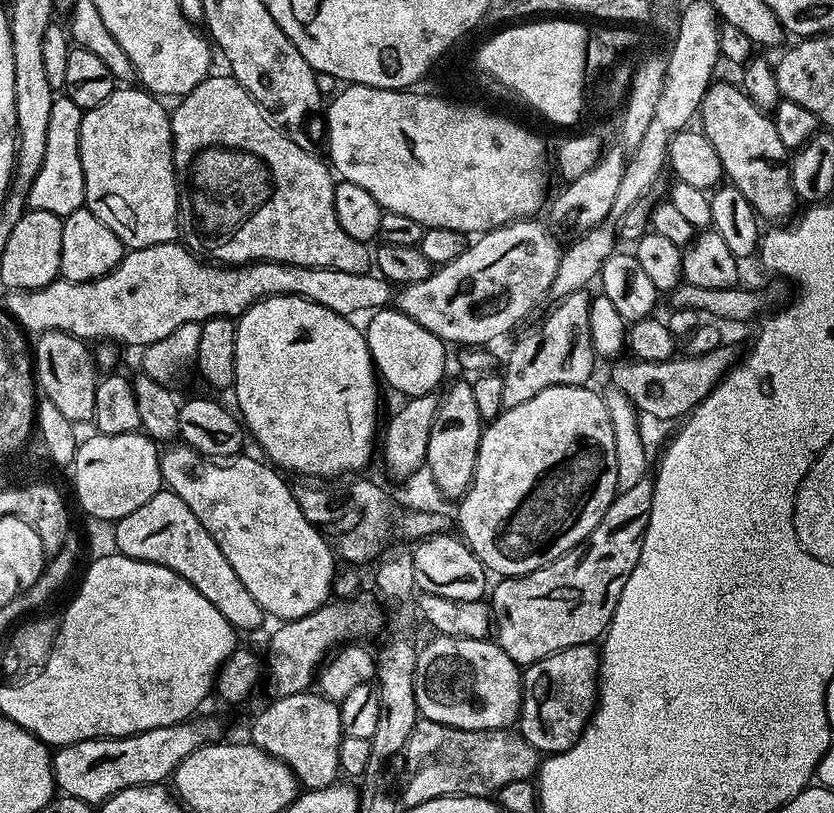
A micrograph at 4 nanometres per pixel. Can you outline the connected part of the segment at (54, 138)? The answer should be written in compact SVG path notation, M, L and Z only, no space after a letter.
M60 94L53 99L50 122L46 126L44 157L40 169L31 177L32 185L26 191L32 208L41 208L63 218L84 204L84 171L80 157L81 115L82 109L68 95Z

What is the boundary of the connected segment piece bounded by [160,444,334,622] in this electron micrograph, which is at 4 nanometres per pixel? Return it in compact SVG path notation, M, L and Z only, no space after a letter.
M174 444L169 448L160 459L160 475L167 491L190 506L194 518L198 518L210 538L218 542L218 550L226 554L226 562L234 566L234 574L242 578L242 586L254 594L254 602L258 602L258 606L262 606L269 617L277 616L280 622L297 620L329 603L334 592L333 549L321 529L313 521L313 525L308 521L295 494L284 485L280 477L283 475L275 467L269 466L263 459L251 460L247 454L227 462L217 462L185 444Z

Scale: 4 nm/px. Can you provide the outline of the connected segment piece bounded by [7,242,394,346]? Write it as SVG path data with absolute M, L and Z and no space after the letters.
M183 243L155 244L145 248L125 251L120 265L113 272L100 276L97 280L74 282L57 278L45 288L31 290L12 290L7 293L8 308L12 316L32 334L42 332L65 332L77 336L79 340L93 342L115 342L120 344L140 344L147 346L169 336L183 324L200 324L213 320L215 316L239 318L251 304L257 304L265 296L305 296L315 304L334 310L339 316L355 317L355 312L367 313L369 310L385 307L393 299L394 288L385 277L366 272L347 272L333 268L303 268L297 264L278 264L275 262L249 262L243 266L217 266L205 262L193 254Z

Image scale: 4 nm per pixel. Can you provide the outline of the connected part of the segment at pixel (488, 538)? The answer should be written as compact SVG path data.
M552 384L543 388L534 398L522 402L520 406L504 408L503 412L491 421L481 431L480 445L478 446L478 458L476 459L476 473L472 479L472 485L468 493L459 501L460 507L460 532L465 544L471 548L474 555L483 562L489 573L500 578L509 576L525 576L527 572L538 570L550 562L554 562L562 554L566 554L571 548L576 548L592 533L594 526L602 522L606 510L616 499L618 487L616 483L622 480L622 474L618 470L616 451L614 450L614 426L610 422L610 410L606 406L603 395L595 392L592 386L582 384Z

